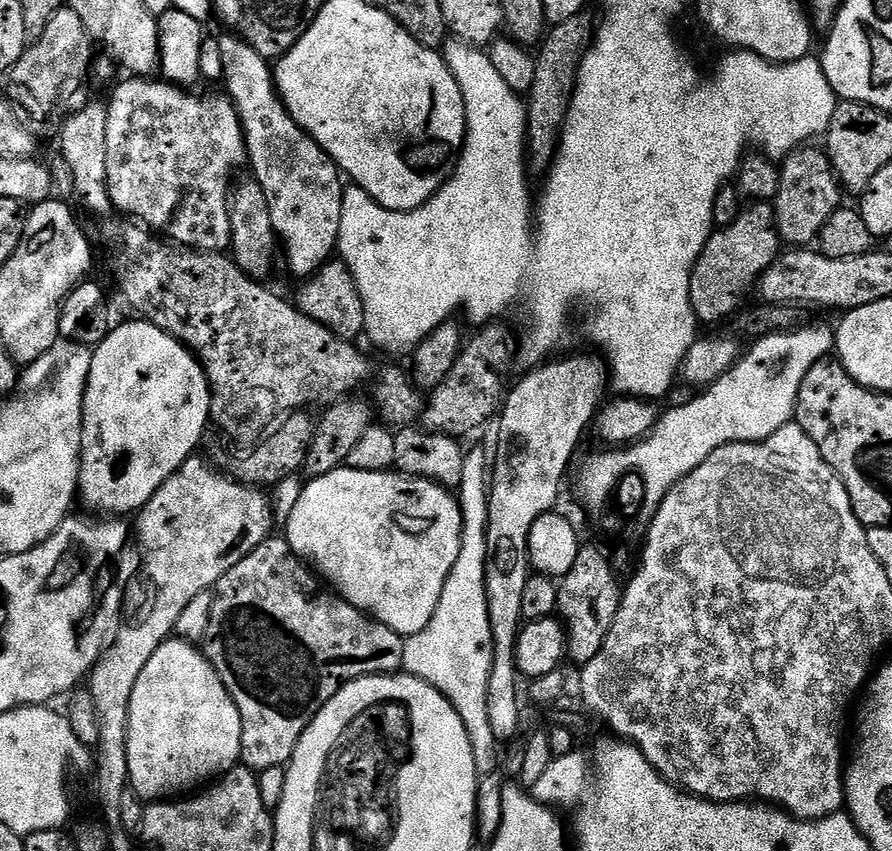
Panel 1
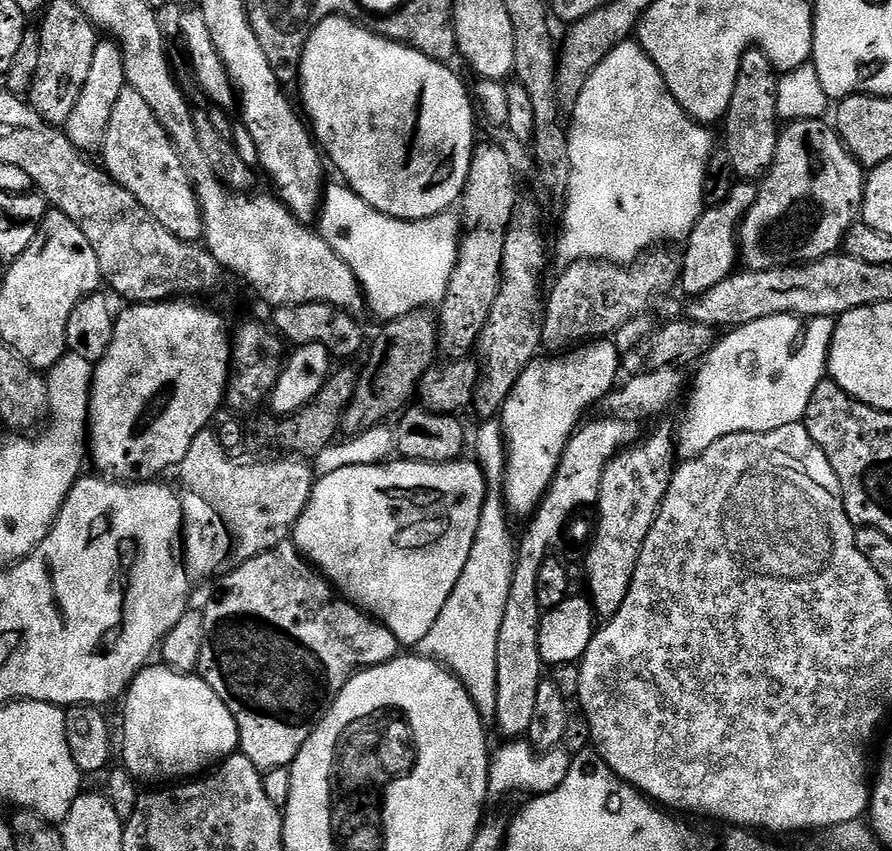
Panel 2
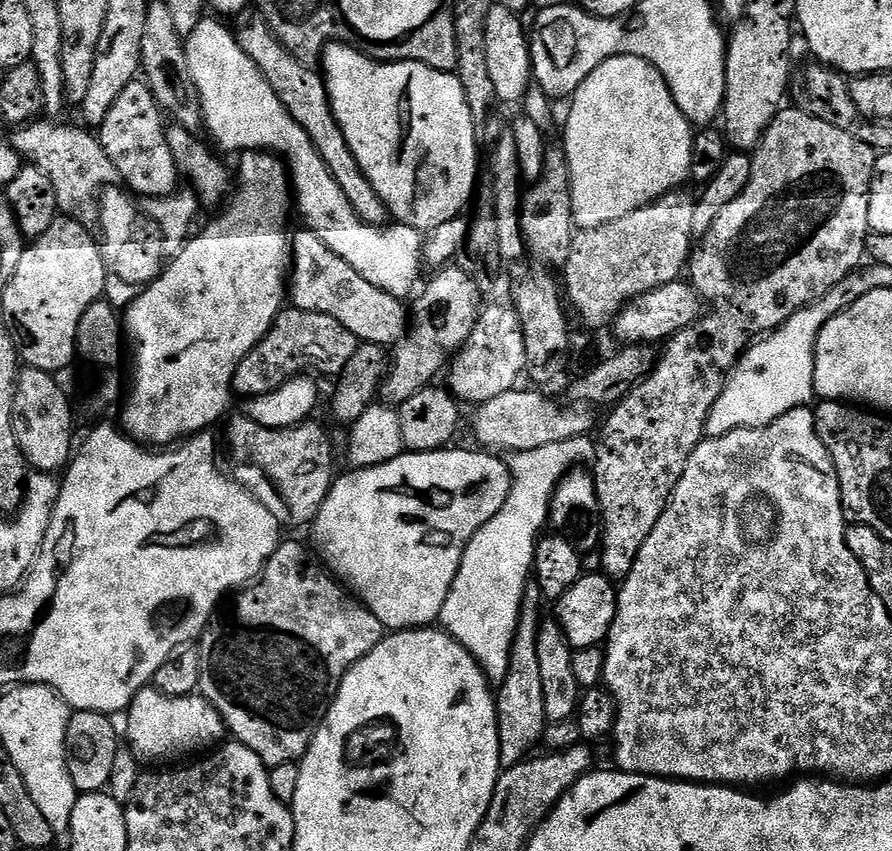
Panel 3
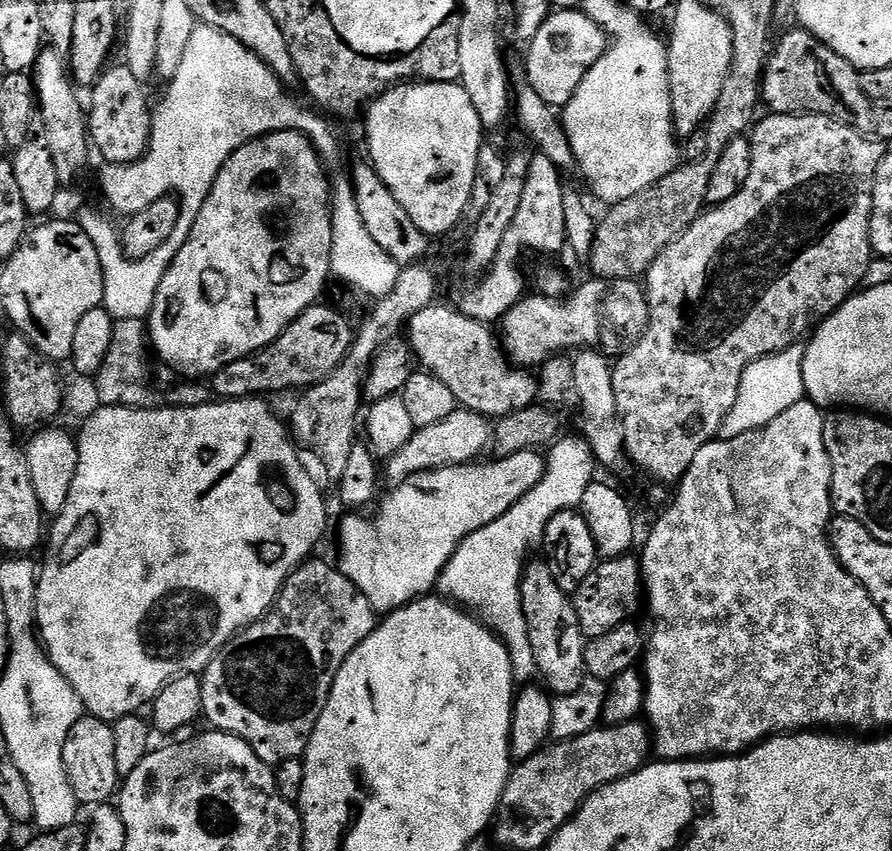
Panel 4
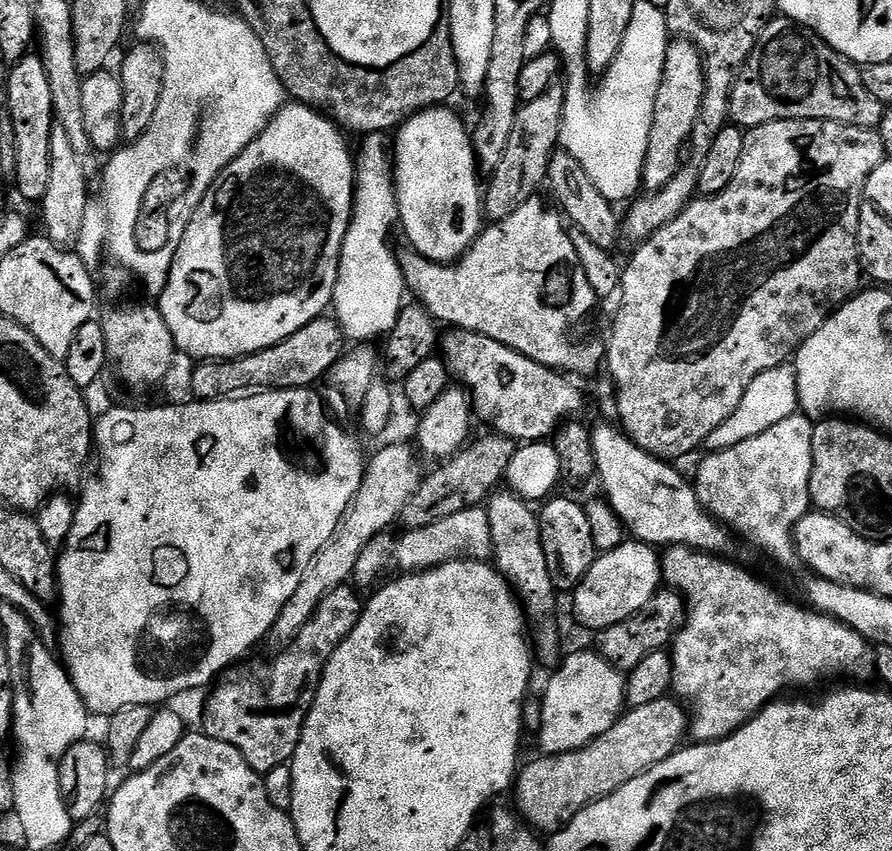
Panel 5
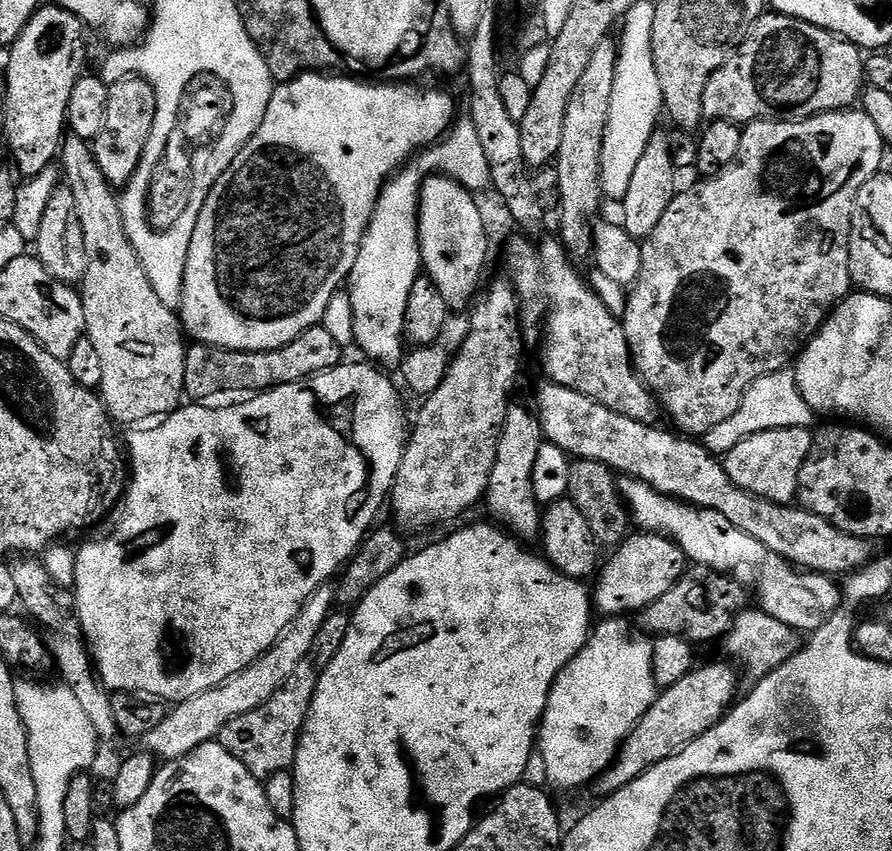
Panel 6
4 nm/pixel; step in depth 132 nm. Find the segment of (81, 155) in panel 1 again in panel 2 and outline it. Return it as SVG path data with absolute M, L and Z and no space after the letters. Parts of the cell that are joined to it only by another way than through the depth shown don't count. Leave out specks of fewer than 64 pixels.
M111 38L98 39L86 84L82 86L78 100L70 111L69 120L62 127L63 132L70 138L70 142L74 142L78 151L85 154L103 153L106 129L110 126L110 117L114 115L114 102L118 102L122 90L127 87L124 55L119 44Z

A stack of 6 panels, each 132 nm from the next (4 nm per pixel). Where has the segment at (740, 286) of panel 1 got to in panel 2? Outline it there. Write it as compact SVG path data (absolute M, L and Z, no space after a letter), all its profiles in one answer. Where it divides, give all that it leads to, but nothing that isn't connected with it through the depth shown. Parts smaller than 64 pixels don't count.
M737 182L730 190L730 198L721 204L705 207L698 218L694 230L683 245L680 265L679 287L684 287L688 298L701 296L706 290L718 286L738 268L738 226L744 216L754 206L758 198L758 187L752 182Z

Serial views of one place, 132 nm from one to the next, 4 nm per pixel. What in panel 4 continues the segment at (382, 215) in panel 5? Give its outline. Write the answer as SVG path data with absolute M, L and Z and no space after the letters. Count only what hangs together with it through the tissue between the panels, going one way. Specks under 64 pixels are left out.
M353 181L340 186L340 216L332 216L332 270L335 279L345 280L352 288L357 288L364 296L379 298L394 290L400 268L388 251L374 238L368 240L369 231L363 225L360 208L356 204Z

